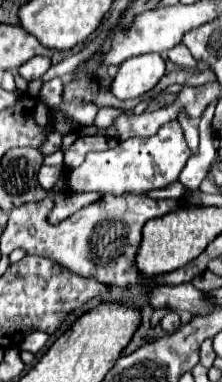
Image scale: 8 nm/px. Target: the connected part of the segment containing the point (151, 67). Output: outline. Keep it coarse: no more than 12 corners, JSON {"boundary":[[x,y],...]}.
{"boundary":[[158,53],[130,57],[112,81],[118,99],[154,89],[166,61]]}

